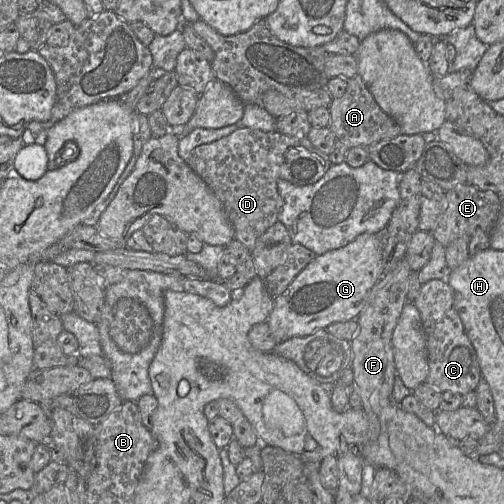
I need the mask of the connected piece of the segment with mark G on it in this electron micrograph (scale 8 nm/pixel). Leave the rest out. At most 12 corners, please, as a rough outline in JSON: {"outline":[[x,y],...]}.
{"outline":[[385,227],[316,256],[266,322],[275,340],[357,320]]}

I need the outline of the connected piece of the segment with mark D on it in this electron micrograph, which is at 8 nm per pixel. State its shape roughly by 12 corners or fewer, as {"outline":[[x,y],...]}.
{"outline":[[247,127],[187,164],[249,252],[279,221],[277,181],[332,165],[307,137]]}

